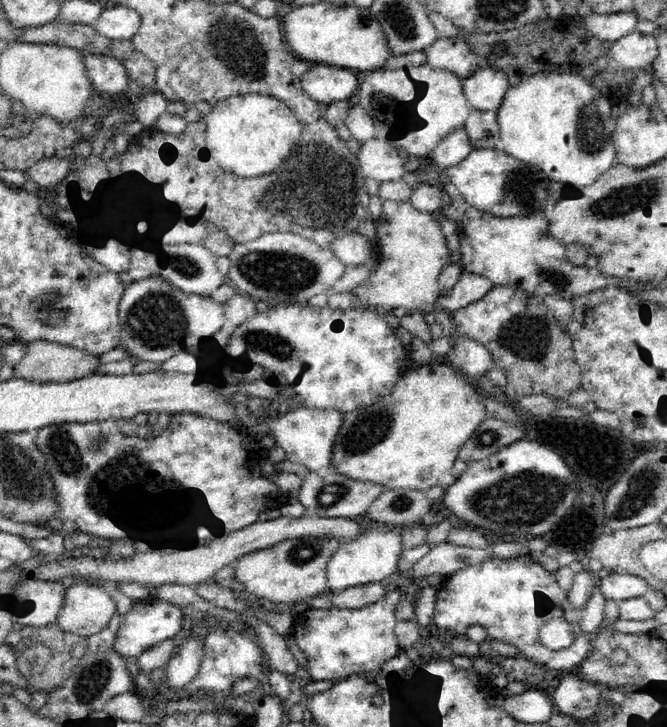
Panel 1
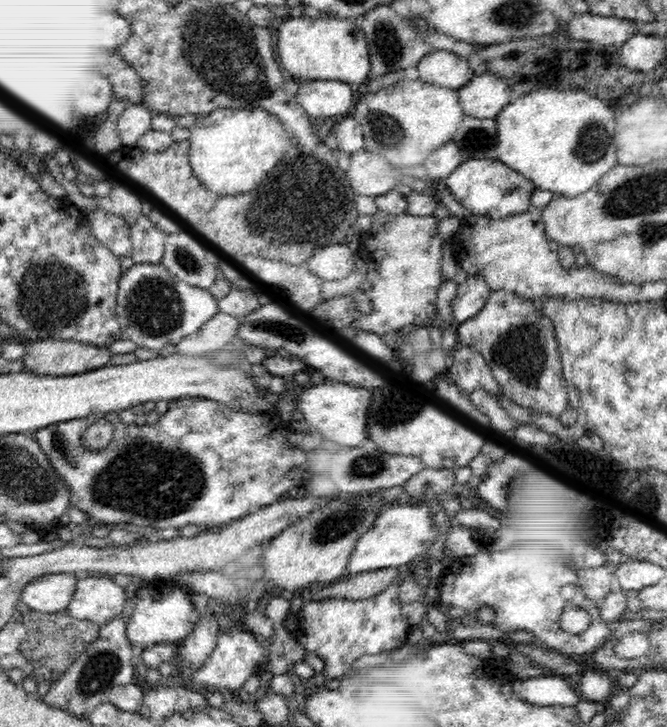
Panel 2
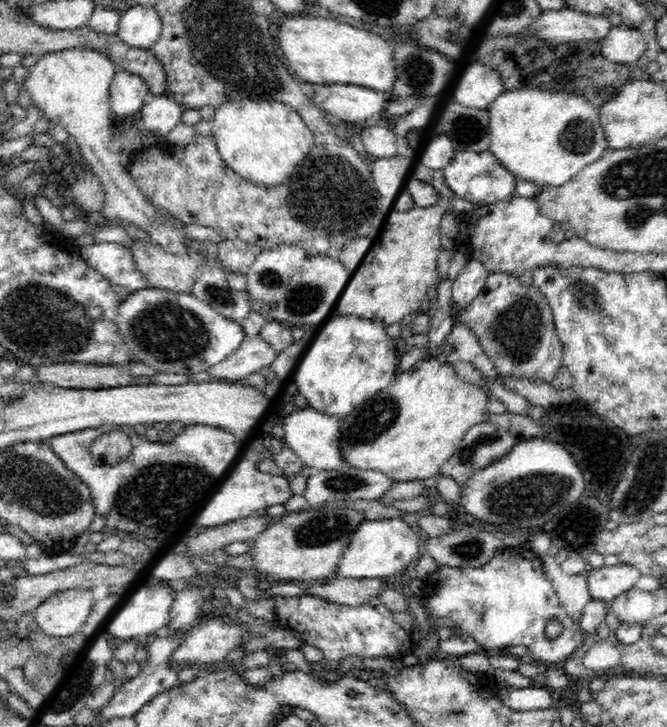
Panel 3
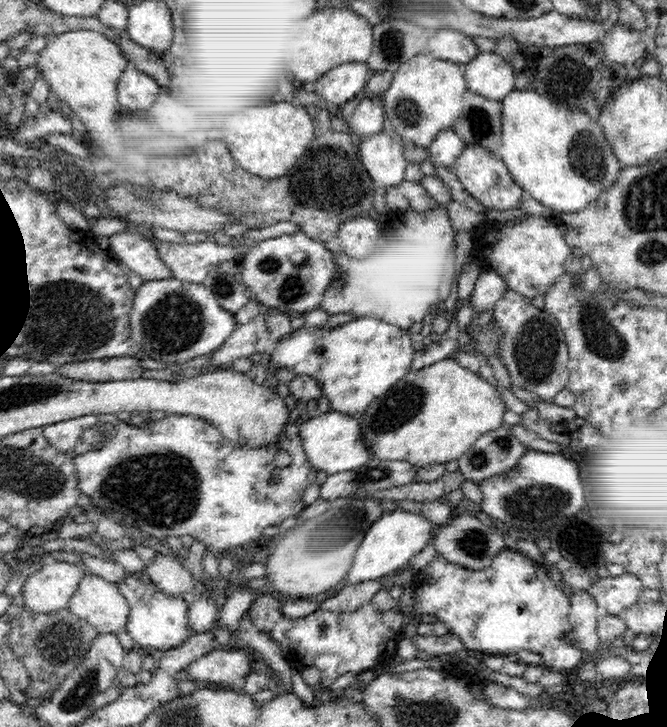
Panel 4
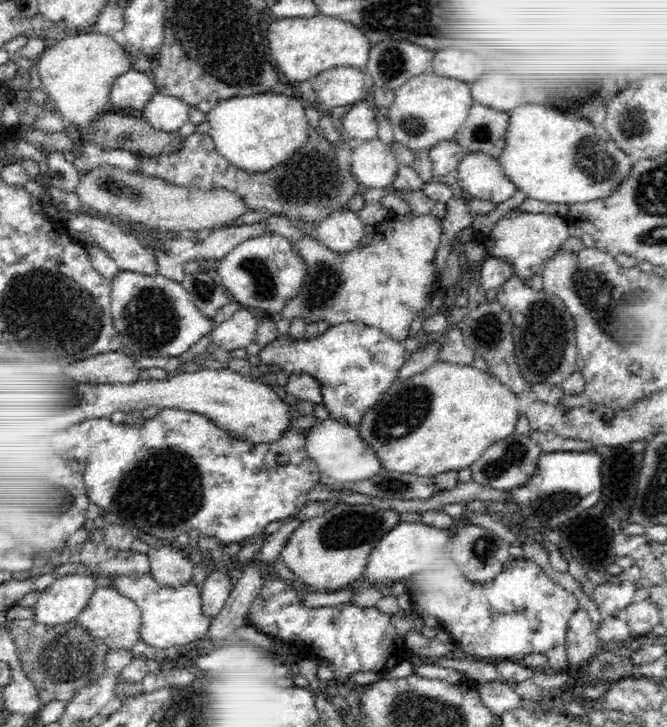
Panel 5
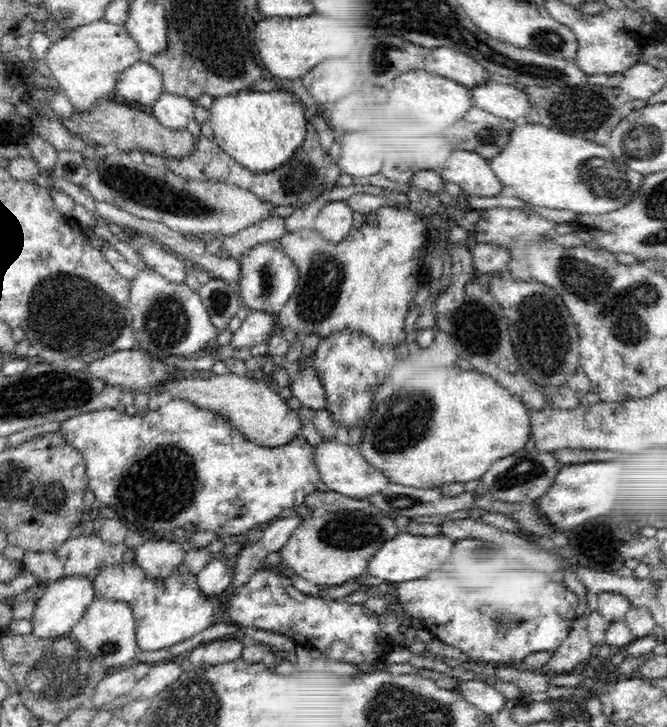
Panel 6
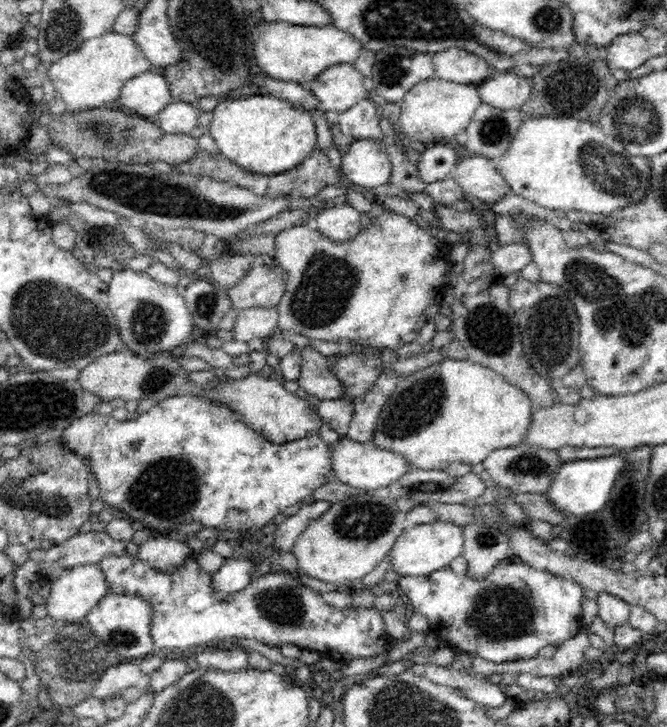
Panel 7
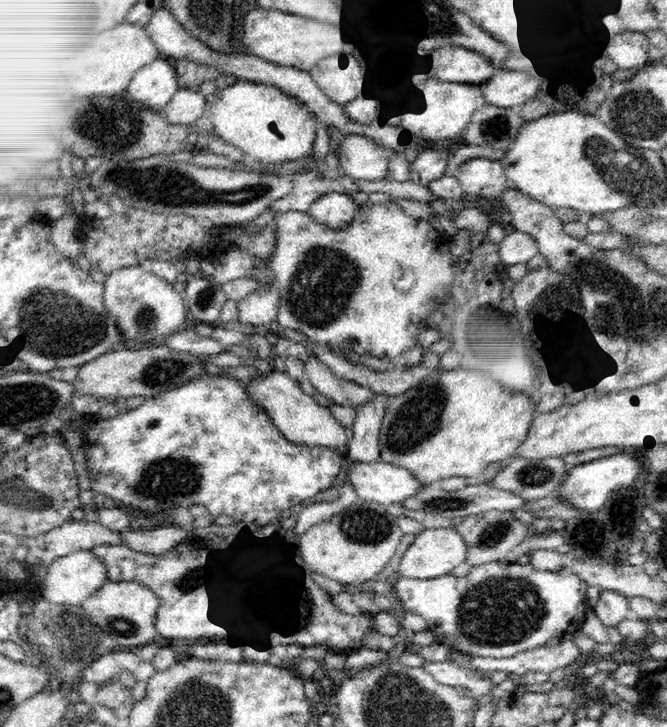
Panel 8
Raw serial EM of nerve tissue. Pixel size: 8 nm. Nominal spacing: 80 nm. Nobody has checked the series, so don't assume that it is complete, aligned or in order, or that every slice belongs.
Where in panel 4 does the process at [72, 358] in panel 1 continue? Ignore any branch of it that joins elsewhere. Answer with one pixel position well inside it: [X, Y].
[115, 369]

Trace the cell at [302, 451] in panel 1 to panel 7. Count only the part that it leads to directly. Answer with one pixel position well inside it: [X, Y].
[364, 467]

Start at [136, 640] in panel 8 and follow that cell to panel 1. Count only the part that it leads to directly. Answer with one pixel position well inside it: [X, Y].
[88, 609]

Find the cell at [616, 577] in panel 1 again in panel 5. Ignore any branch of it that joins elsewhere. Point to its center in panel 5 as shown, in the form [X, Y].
[611, 598]

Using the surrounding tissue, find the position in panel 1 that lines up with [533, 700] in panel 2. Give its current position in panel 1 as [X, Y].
[520, 715]

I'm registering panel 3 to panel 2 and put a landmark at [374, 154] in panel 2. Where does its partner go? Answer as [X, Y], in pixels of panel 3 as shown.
[402, 160]

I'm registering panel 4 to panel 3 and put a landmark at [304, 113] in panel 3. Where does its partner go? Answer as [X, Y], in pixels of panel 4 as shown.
[304, 108]

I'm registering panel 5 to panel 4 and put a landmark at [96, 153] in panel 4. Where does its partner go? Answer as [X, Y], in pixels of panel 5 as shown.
[80, 150]

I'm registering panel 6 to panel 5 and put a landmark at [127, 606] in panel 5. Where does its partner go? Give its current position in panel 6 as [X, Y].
[118, 613]

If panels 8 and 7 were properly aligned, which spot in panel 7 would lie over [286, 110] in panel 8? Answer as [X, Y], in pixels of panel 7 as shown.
[288, 123]

